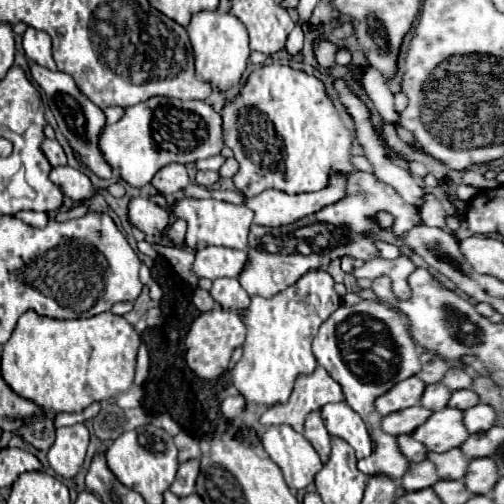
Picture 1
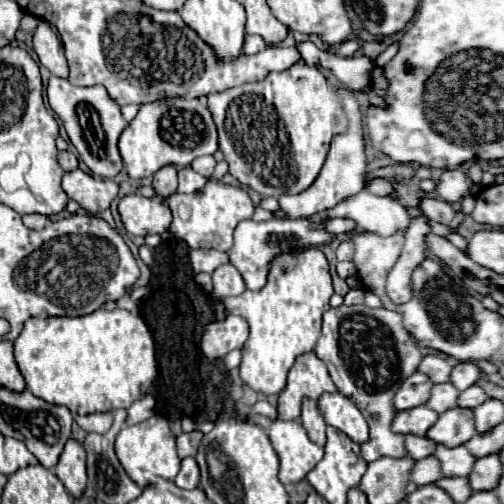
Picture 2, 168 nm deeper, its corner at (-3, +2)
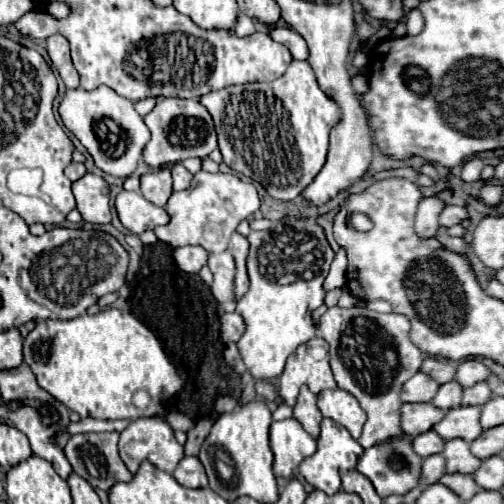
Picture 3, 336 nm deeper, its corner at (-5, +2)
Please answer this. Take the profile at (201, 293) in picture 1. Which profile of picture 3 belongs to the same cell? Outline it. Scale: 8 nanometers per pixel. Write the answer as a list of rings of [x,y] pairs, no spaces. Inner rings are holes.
[[[284,217],[268,231],[250,231],[246,239],[250,243],[246,259],[250,289],[236,305],[246,325],[236,347],[246,369],[256,379],[272,379],[282,373],[288,355],[316,335],[310,317],[312,311],[324,303],[326,291],[322,283],[328,275],[334,251],[324,237],[324,229],[308,219],[290,221]]]

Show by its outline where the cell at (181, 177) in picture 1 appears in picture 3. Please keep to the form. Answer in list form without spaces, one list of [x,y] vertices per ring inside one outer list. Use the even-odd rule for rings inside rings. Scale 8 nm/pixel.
[[[168,167],[156,169],[152,173],[146,173],[140,177],[140,187],[142,195],[152,201],[158,207],[164,207],[168,197],[172,195],[172,175]]]

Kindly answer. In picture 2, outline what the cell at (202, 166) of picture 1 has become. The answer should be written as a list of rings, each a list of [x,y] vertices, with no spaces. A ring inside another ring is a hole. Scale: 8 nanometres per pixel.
[[[198,157],[198,159],[192,161],[192,169],[198,171],[200,175],[204,175],[204,177],[212,177],[214,167],[216,167],[216,159],[214,157]]]

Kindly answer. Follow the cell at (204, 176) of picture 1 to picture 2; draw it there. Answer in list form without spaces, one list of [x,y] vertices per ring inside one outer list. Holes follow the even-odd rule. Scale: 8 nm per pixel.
[[[192,167],[180,169],[178,171],[178,181],[180,181],[180,185],[178,185],[180,193],[196,193],[208,183],[208,179],[204,175],[196,173]]]

